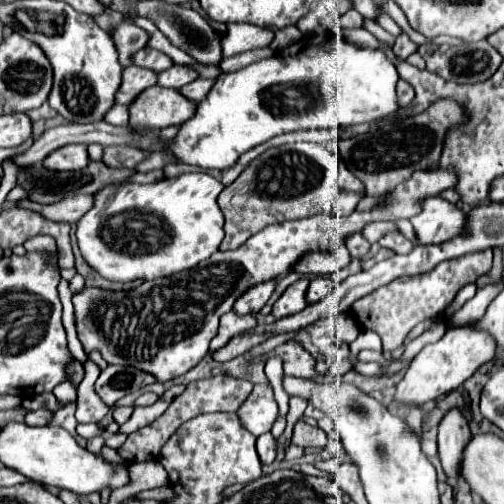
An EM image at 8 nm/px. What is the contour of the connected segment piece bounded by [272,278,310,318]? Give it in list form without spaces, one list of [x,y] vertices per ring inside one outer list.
[[[300,278],[292,286],[288,286],[286,292],[274,302],[272,316],[274,318],[284,318],[284,316],[290,316],[290,314],[296,314],[296,312],[304,310],[306,304],[308,304],[306,298],[304,298],[308,284],[310,284],[308,278]]]

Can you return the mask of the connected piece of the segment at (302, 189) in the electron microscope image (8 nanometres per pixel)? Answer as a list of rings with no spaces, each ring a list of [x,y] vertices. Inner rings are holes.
[[[290,142],[262,152],[218,196],[218,204],[226,218],[226,236],[220,244],[220,250],[236,250],[252,234],[264,230],[270,224],[328,212],[340,194],[336,184],[338,164],[340,158],[336,154],[314,142]]]

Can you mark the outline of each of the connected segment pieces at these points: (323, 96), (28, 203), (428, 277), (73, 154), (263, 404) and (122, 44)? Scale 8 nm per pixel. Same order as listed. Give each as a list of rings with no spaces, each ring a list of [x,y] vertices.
[[[334,34],[322,44],[300,40],[290,48],[284,48],[270,58],[258,60],[238,72],[220,74],[208,96],[198,104],[194,118],[190,118],[180,128],[170,152],[174,152],[176,158],[184,164],[226,170],[234,166],[234,162],[244,152],[282,132],[310,128],[344,128],[350,124],[378,120],[386,114],[396,112],[396,82],[398,72],[394,64],[386,58],[384,50],[358,48],[346,42],[340,34]]]
[[[92,196],[64,198],[64,202],[56,202],[56,204],[48,204],[48,206],[32,202],[32,200],[18,200],[16,206],[24,208],[24,210],[32,210],[32,212],[36,212],[52,222],[74,224],[76,218],[80,218],[80,214],[84,214],[92,206]]]
[[[480,250],[472,254],[464,254],[460,258],[444,260],[440,262],[434,270],[420,274],[420,276],[406,276],[406,278],[396,278],[390,284],[374,290],[372,294],[360,298],[354,302],[352,314],[356,316],[358,326],[374,330],[382,338],[382,348],[392,352],[404,342],[404,336],[422,320],[432,318],[440,314],[456,296],[456,292],[468,284],[476,282],[480,274],[486,274],[492,266],[492,250]]]
[[[68,144],[44,158],[44,166],[52,170],[82,170],[88,164],[88,148],[84,144]]]
[[[254,386],[248,400],[240,406],[238,416],[254,436],[270,432],[270,428],[278,416],[278,404],[274,400],[272,388]]]
[[[122,22],[120,26],[116,26],[114,34],[112,34],[118,54],[120,54],[120,64],[128,66],[130,64],[130,56],[144,48],[148,38],[144,36],[144,30],[136,30],[136,26],[128,26],[128,22]]]

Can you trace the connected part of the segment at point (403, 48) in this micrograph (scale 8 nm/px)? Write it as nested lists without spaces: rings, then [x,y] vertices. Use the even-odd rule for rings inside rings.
[[[402,32],[402,34],[396,38],[396,44],[394,44],[392,50],[394,50],[394,54],[396,54],[398,58],[408,58],[412,52],[418,50],[418,44],[412,42],[406,32]]]

